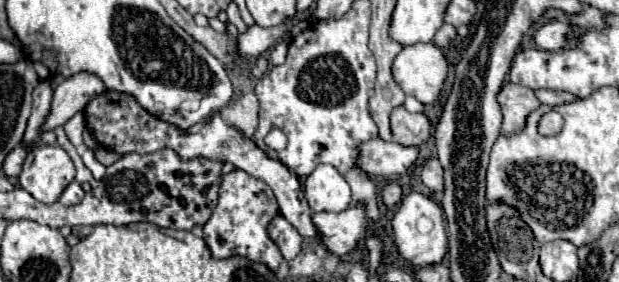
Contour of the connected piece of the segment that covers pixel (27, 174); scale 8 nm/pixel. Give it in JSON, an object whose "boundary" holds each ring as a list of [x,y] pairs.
{"boundary":[[[36,146],[20,172],[20,186],[44,204],[56,202],[72,180],[74,164],[60,146]]]}

